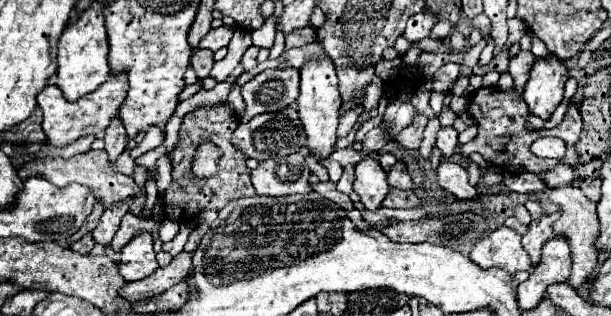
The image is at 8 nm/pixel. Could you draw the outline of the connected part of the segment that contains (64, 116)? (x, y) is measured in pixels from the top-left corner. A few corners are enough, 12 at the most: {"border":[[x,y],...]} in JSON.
{"border":[[126,74],[68,102],[58,86],[38,94],[42,130],[62,148],[108,128],[126,98]]}

